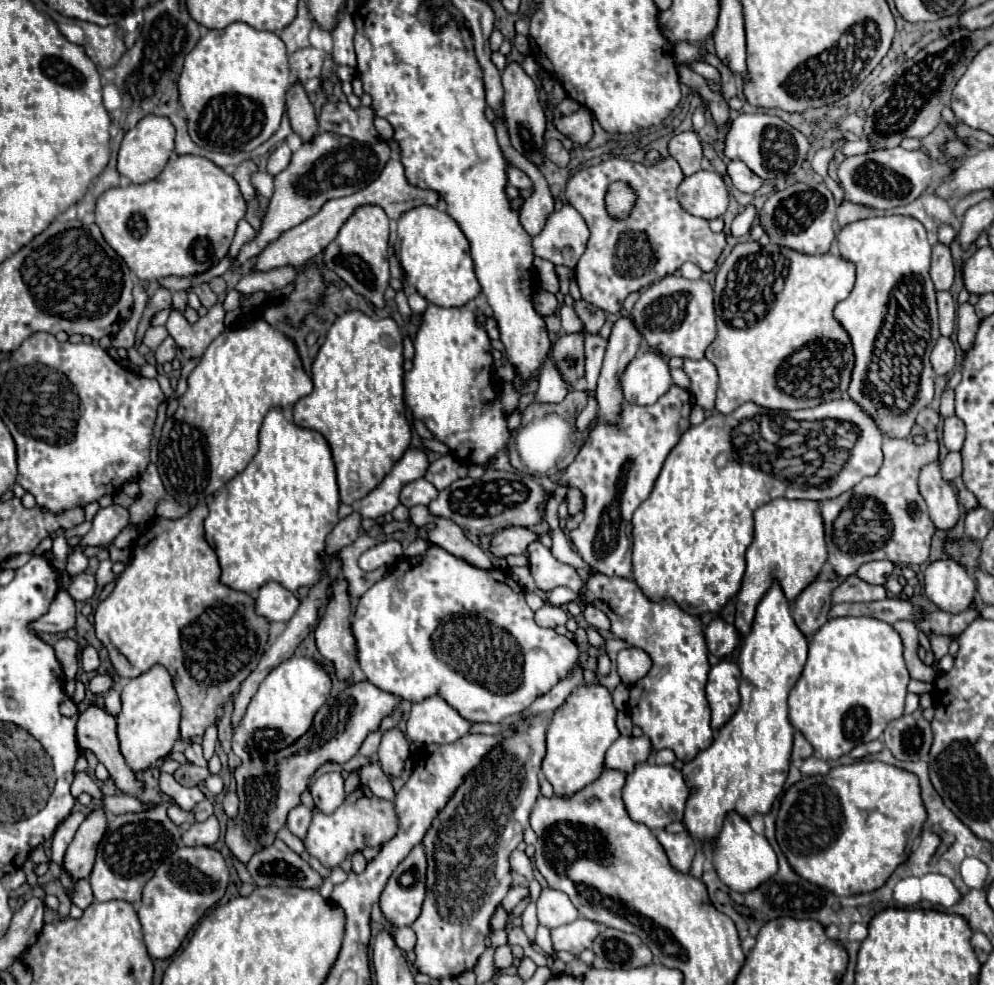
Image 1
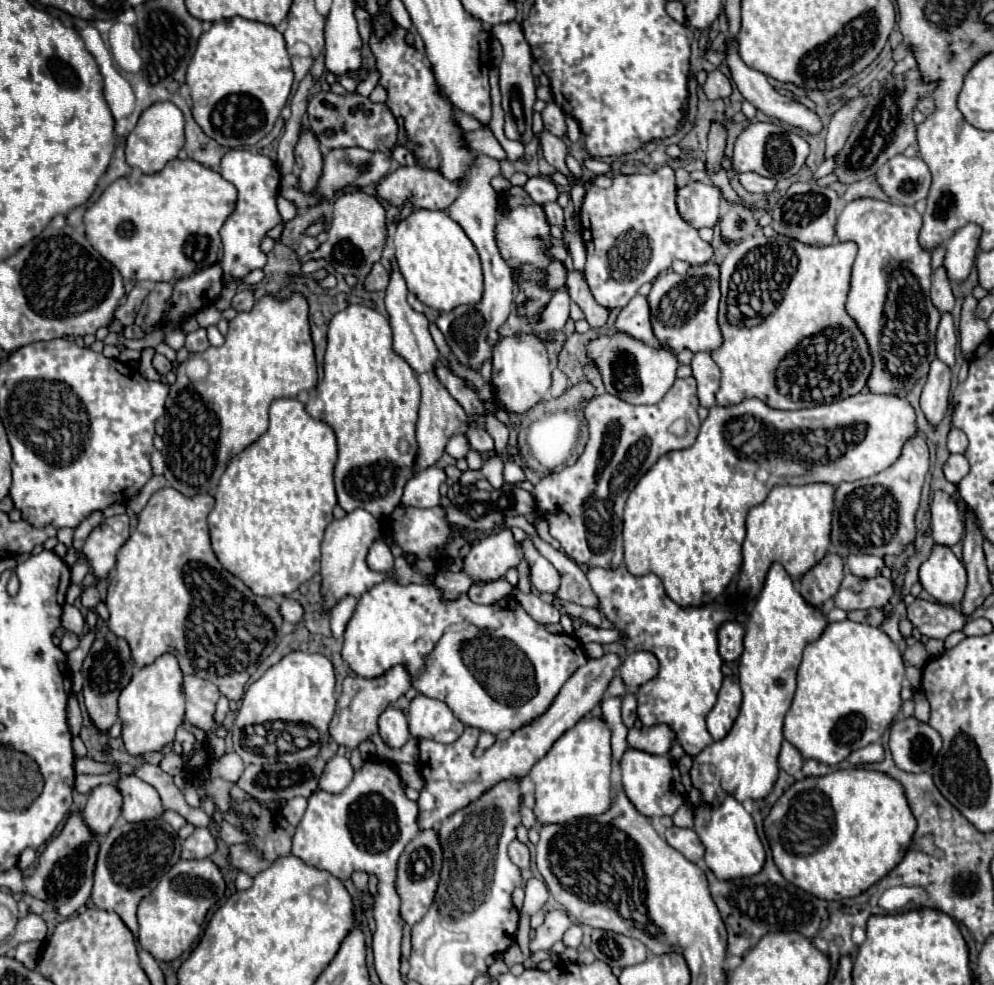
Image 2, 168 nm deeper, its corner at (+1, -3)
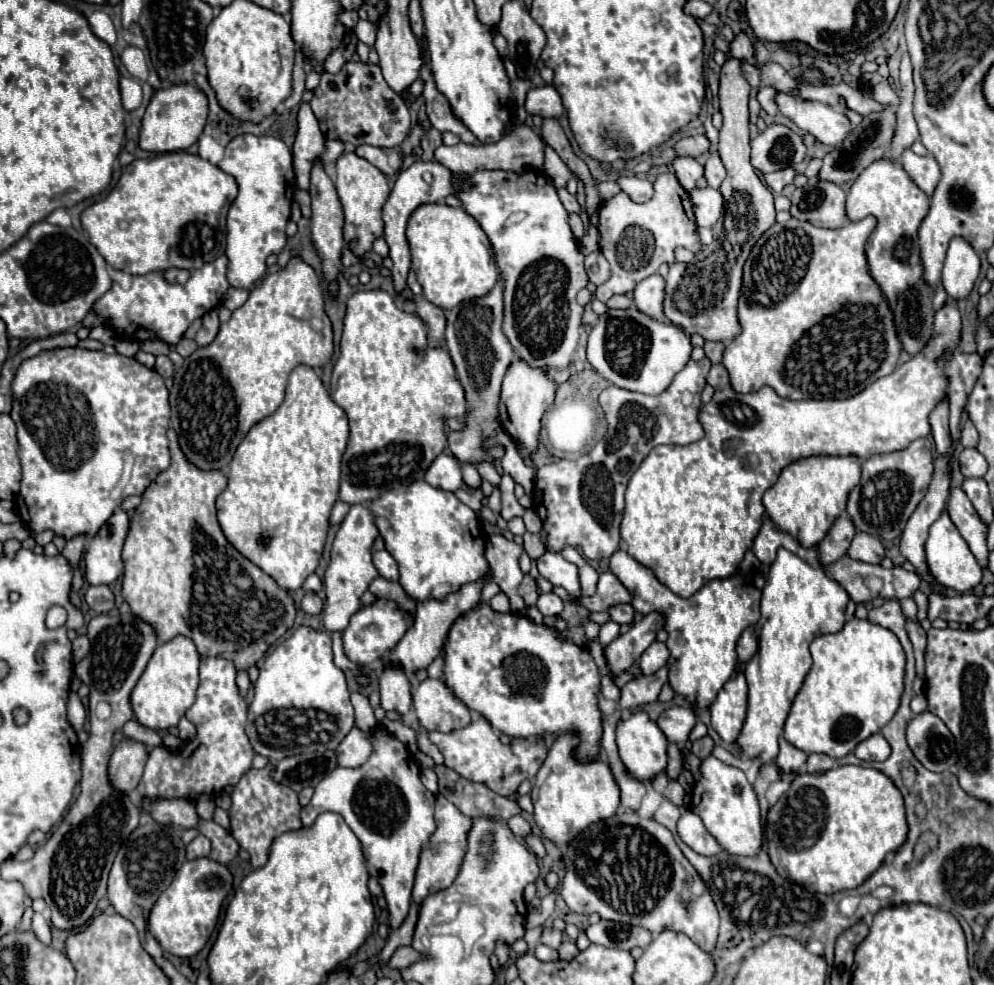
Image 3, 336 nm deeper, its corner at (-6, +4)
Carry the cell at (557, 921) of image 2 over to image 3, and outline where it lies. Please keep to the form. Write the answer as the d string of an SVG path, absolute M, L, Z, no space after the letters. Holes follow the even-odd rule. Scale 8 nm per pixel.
M548 927L548 929L544 929L540 941L542 941L544 945L552 947L552 949L558 949L558 947L562 945L562 931L558 931L558 929L554 929L554 927Z

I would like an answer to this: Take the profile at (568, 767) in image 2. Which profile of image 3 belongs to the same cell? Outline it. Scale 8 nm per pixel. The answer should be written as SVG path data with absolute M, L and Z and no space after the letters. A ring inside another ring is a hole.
M560 733L552 743L540 771L536 773L532 785L532 805L534 821L540 827L542 835L552 841L560 851L568 849L568 843L574 843L578 835L588 831L592 823L610 819L616 815L620 805L620 793L614 783L608 763L596 761L582 765L572 757L572 749L578 745L574 733Z

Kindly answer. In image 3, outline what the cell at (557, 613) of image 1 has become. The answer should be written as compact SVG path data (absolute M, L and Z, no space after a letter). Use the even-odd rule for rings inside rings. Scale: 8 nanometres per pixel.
M540 593L536 607L542 615L560 615L562 613L562 599L554 593Z

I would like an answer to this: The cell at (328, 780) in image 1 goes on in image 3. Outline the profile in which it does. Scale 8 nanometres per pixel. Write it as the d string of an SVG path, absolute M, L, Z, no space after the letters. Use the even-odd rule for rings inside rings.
M352 727L352 731L344 737L344 741L336 749L340 767L360 767L370 757L370 753L372 753L370 739L358 727Z

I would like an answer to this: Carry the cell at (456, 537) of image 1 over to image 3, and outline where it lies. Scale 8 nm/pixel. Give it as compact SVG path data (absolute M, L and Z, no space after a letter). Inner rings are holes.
M498 593L496 597L492 597L492 601L490 601L490 609L496 611L496 613L504 613L504 615L512 613L512 611L510 611L510 603L508 603L508 597L506 597L504 593Z

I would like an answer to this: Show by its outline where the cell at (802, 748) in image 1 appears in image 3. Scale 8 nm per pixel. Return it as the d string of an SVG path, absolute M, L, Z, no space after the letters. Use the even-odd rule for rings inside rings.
M784 737L778 739L778 745L780 745L780 751L774 759L776 767L782 771L782 773L798 773L804 769L804 763L808 759L808 755L796 747L792 747Z

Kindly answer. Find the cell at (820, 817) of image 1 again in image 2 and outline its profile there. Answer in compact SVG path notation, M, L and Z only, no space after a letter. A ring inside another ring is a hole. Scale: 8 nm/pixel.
M849 768L795 782L775 802L763 826L773 860L791 884L823 900L843 900L859 896L901 862L911 844L917 820L909 810L909 802L905 802L905 788L895 778L877 770Z

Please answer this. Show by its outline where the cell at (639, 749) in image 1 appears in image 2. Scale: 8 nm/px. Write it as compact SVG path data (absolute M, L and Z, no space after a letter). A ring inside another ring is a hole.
M665 724L651 728L631 728L627 734L627 744L635 750L645 750L649 754L667 754L673 742L673 730Z

